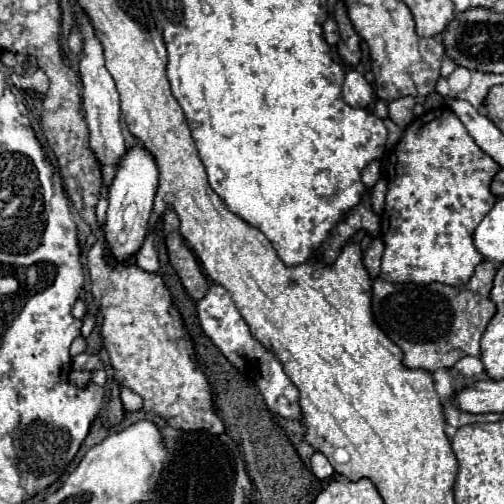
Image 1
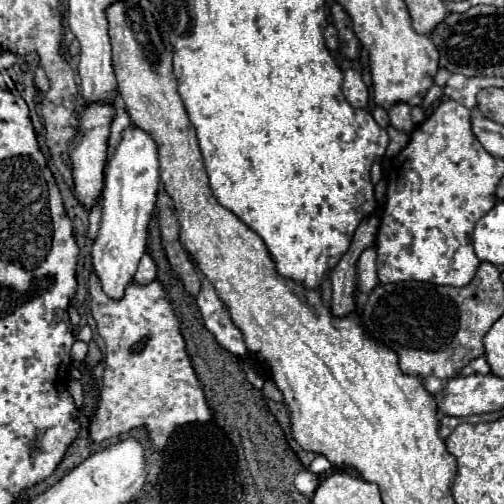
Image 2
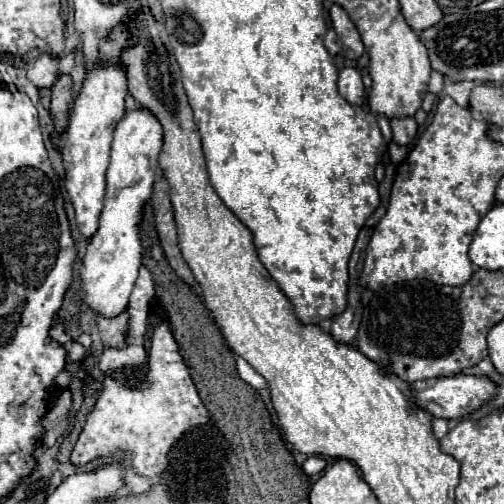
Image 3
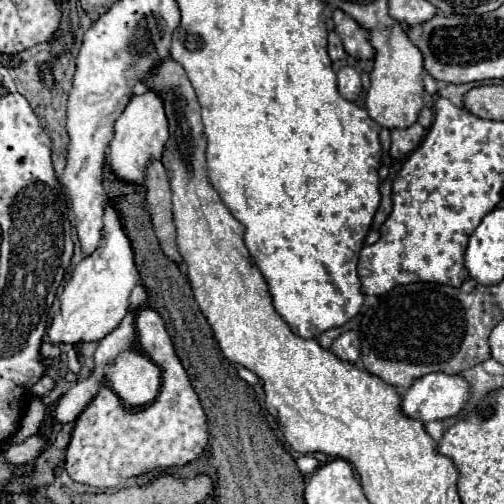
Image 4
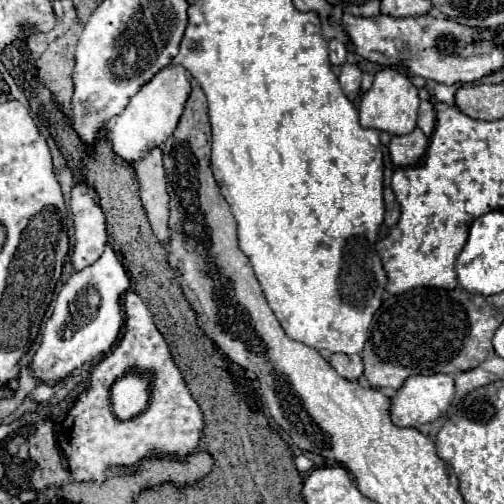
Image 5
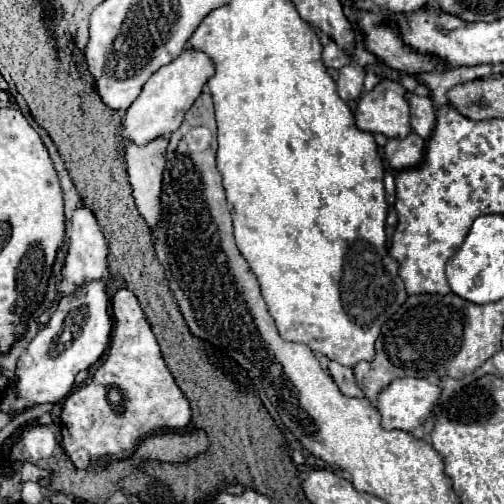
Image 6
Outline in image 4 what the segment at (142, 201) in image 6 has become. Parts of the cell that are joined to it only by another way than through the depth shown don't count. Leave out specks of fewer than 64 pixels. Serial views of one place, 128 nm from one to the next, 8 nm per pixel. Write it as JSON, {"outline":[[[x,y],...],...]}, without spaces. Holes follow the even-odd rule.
{"outline":[[[152,162],[146,172],[144,180],[146,188],[146,202],[152,214],[152,224],[164,254],[182,266],[182,256],[176,248],[176,228],[172,222],[172,200],[170,200],[170,182],[162,162]]]}

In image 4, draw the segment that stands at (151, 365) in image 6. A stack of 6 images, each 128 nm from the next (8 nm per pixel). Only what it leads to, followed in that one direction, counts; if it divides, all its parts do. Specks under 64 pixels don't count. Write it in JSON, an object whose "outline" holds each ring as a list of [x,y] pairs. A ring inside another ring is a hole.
{"outline":[[[146,308],[136,314],[135,321],[138,345],[160,368],[162,386],[156,402],[138,410],[126,408],[116,392],[104,386],[78,416],[70,446],[66,450],[66,470],[72,480],[96,488],[118,486],[128,478],[136,478],[158,468],[188,464],[190,460],[198,458],[208,444],[206,414],[184,366],[174,352],[160,314]]]}

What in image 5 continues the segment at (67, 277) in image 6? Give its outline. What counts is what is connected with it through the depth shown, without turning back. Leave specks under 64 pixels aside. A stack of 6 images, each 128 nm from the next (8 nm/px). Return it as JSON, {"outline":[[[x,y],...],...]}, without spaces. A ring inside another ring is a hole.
{"outline":[[[78,182],[72,186],[70,208],[74,214],[74,254],[72,264],[76,272],[94,264],[106,246],[106,218],[100,208],[100,198],[92,186]]]}

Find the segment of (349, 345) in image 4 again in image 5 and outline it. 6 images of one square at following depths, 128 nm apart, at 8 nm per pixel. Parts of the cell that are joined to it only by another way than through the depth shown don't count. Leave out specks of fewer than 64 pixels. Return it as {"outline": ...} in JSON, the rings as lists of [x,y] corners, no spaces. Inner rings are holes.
{"outline":[[[332,354],[330,364],[334,366],[334,370],[338,370],[348,380],[354,380],[354,378],[362,376],[362,356],[360,354],[352,354],[352,356]]]}

